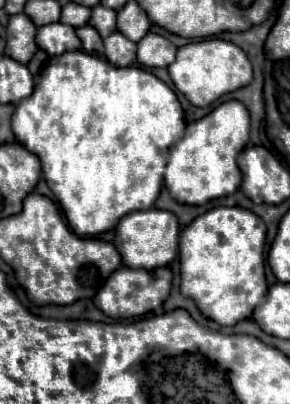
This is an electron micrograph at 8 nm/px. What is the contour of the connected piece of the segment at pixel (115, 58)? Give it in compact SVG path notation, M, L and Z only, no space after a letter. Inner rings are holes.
M115 30L111 36L103 40L105 44L105 56L113 66L131 66L135 60L135 42L131 42L127 36L123 36L119 30Z

